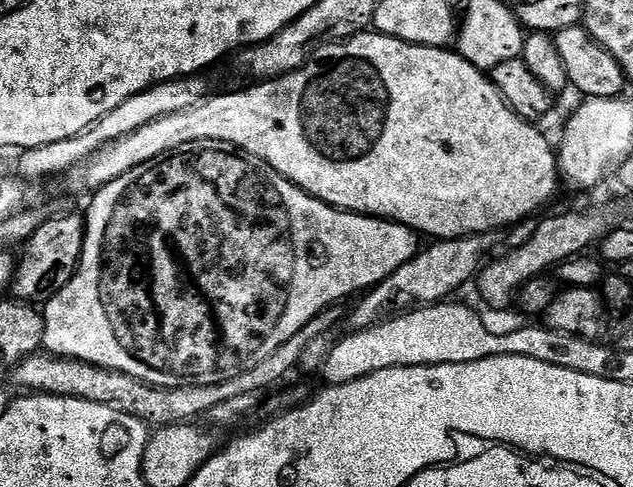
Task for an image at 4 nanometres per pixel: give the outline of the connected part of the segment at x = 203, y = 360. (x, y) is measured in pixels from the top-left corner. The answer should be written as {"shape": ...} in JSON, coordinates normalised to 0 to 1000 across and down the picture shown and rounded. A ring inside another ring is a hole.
{"shape":[[[351,290],[289,294],[289,302],[276,302],[276,310],[264,310],[201,351],[201,359],[188,359],[188,368],[169,376],[145,398],[142,413],[147,415],[142,417],[141,431],[131,437],[134,497],[122,561],[112,581],[100,589],[100,598],[88,602],[68,626],[70,715],[85,733],[115,733],[120,741],[194,762],[213,778],[251,795],[308,795],[371,778],[371,770],[379,770],[395,754],[403,754],[403,745],[422,737],[422,729],[428,729],[434,713],[453,704],[460,688],[485,671],[485,663],[491,663],[498,647],[504,647],[521,626],[543,620],[543,610],[551,610],[556,602],[575,604],[602,577],[611,575],[624,556],[630,556],[630,548],[652,534],[662,517],[660,480],[641,462],[629,462],[626,454],[611,454],[575,437],[528,429],[515,413],[461,380],[415,326]]]}

